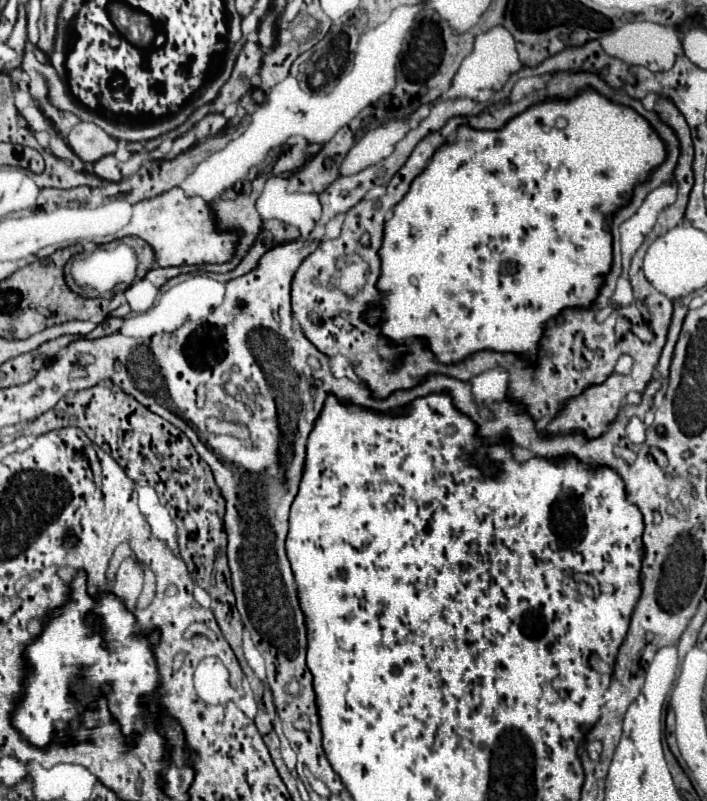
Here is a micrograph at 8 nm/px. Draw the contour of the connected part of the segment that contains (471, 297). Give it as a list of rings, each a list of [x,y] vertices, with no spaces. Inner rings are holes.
[[[584,88],[576,100],[544,100],[544,104],[534,104],[530,110],[512,118],[500,130],[476,130],[470,126],[460,126],[456,138],[442,144],[434,152],[430,164],[412,182],[408,194],[402,198],[402,202],[396,204],[392,218],[384,226],[384,240],[380,248],[382,272],[376,282],[378,292],[384,296],[376,306],[364,312],[364,322],[368,326],[380,326],[380,336],[388,338],[390,344],[408,344],[408,340],[414,338],[424,340],[424,344],[436,352],[436,360],[442,364],[456,364],[456,360],[466,360],[472,356],[472,352],[482,350],[516,352],[516,356],[532,352],[532,356],[536,356],[534,350],[536,344],[540,344],[540,336],[544,336],[544,328],[558,320],[562,310],[590,308],[596,302],[612,266],[612,234],[604,230],[604,224],[612,218],[612,212],[618,212],[624,204],[628,204],[632,198],[632,188],[640,184],[640,180],[648,180],[652,168],[658,168],[664,162],[664,156],[664,142],[660,136],[656,136],[656,130],[652,124],[648,124],[648,120],[644,120],[644,116],[640,116],[634,108],[612,104],[612,100],[606,96],[592,92],[592,88]],[[556,118],[566,118],[568,126],[564,130],[556,130]]]

